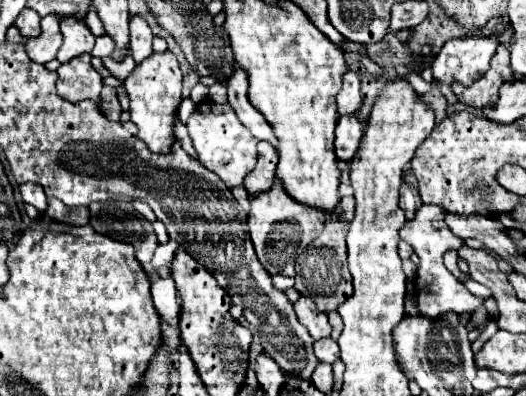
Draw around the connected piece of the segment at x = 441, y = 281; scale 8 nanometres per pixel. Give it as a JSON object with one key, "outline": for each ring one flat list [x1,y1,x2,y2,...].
{"outline":[[423,204,421,211,415,214,413,220,407,220,403,224,401,232,401,240,405,240,407,244,411,244,411,248,417,252,419,256,419,268,417,268,417,276,415,276,415,286,417,286,417,306,421,310,423,316,435,318,443,312,455,310,457,314,463,312,473,312,477,308,483,306,483,298,473,296,447,268,443,262,444,254,449,250,458,250,463,241,453,234,450,228,445,224,445,210,442,206]]}

